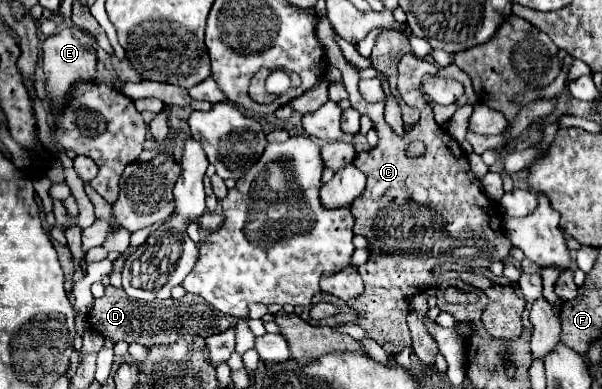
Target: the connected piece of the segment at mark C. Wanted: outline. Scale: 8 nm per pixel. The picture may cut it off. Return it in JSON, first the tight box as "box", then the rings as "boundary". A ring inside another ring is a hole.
{"box":[316,16,512,354],"boundary":[[[326,16],[318,18],[316,36],[324,44],[330,64],[342,72],[342,82],[350,94],[348,100],[352,102],[352,108],[380,110],[378,146],[356,154],[354,160],[356,168],[366,174],[368,182],[364,192],[352,202],[350,212],[356,220],[354,234],[368,238],[370,258],[366,264],[358,266],[358,274],[364,280],[364,292],[360,298],[352,298],[348,306],[362,314],[364,320],[360,320],[360,326],[372,340],[376,340],[388,354],[398,354],[412,346],[410,330],[406,326],[408,300],[434,288],[436,280],[430,276],[434,266],[444,262],[458,262],[460,266],[468,268],[488,268],[492,262],[504,262],[510,256],[512,244],[508,244],[508,238],[502,232],[502,216],[498,212],[500,208],[482,194],[480,180],[472,174],[464,150],[446,130],[436,124],[432,108],[422,96],[422,76],[436,74],[436,66],[428,60],[416,58],[414,54],[408,54],[400,60],[398,84],[404,84],[404,92],[414,92],[414,108],[422,112],[420,120],[410,128],[410,138],[402,138],[384,122],[384,102],[380,100],[370,104],[360,96],[358,74],[344,60],[338,44],[334,42],[332,26]],[[412,134],[416,134],[420,140],[426,140],[426,154],[416,160],[404,154],[406,142],[412,140]],[[482,206],[488,206],[488,214]],[[464,244],[472,244],[472,254],[454,254],[454,250]]]}

